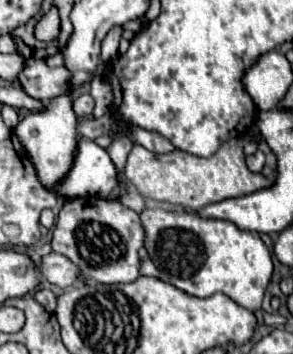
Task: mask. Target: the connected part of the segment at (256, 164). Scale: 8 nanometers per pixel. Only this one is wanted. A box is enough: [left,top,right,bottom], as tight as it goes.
[246,151,264,173]

